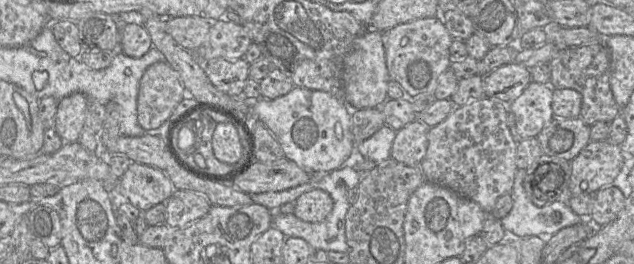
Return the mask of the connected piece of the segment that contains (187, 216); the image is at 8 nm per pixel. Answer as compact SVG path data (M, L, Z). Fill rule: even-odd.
M175 190L166 201L165 224L182 228L204 217L212 204L202 194L190 190Z

